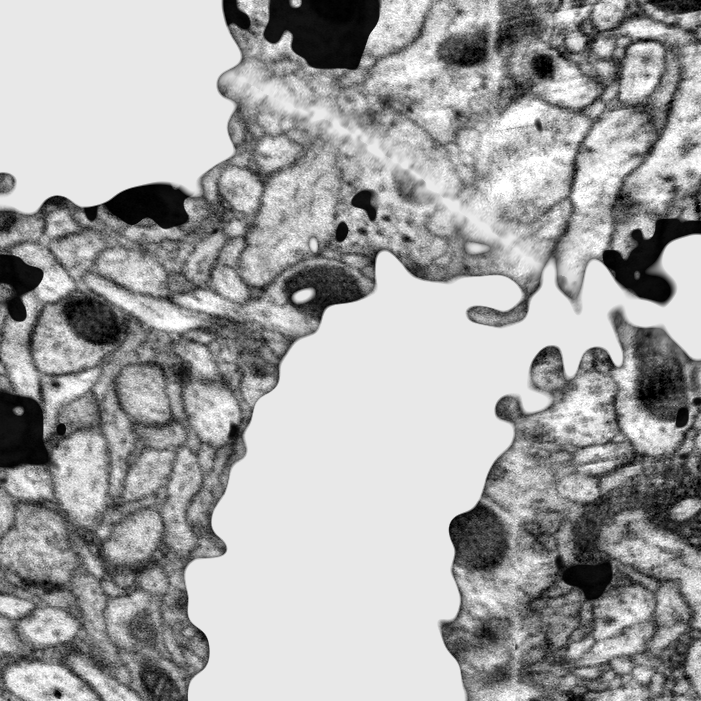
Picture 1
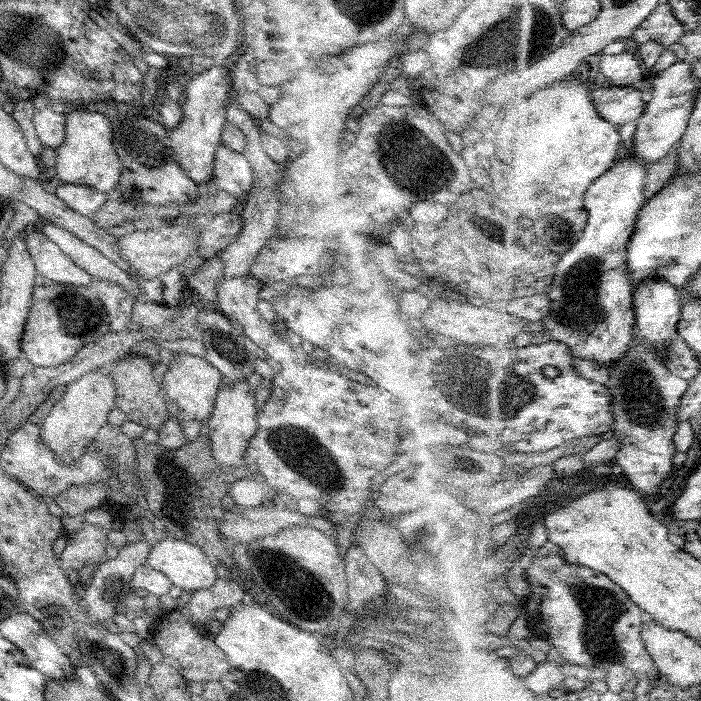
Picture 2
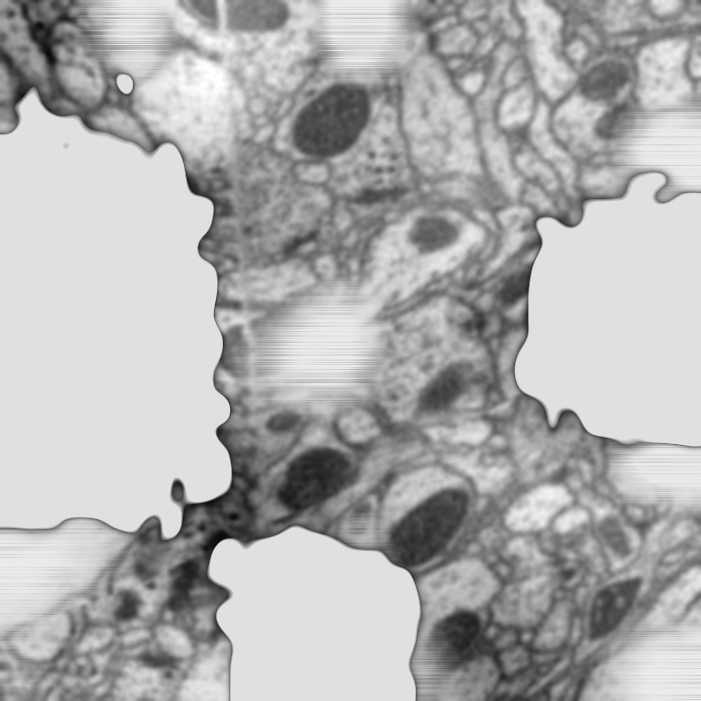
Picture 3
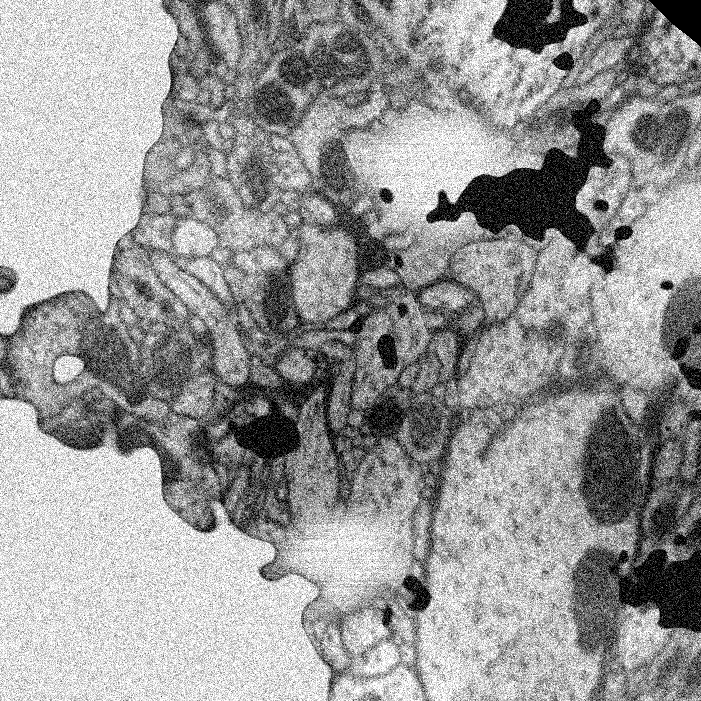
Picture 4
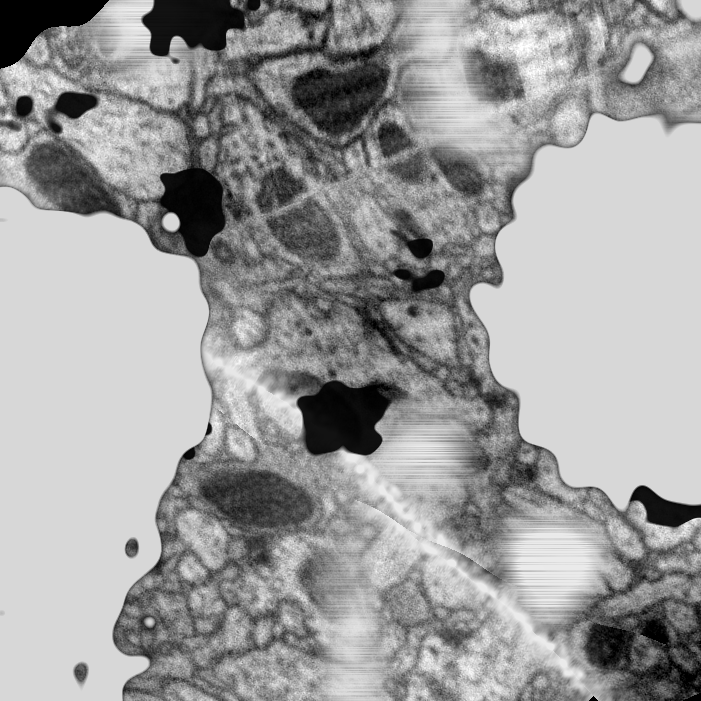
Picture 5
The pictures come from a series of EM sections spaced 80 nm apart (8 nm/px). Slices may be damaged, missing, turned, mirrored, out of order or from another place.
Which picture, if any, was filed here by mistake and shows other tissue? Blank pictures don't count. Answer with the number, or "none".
4

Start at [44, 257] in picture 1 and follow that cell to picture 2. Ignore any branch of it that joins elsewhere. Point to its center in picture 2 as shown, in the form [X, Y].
[50, 261]

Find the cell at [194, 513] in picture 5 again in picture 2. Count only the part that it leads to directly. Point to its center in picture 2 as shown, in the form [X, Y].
[185, 565]

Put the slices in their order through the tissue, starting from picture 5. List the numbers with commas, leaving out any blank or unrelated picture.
5, 2, 3, 1

